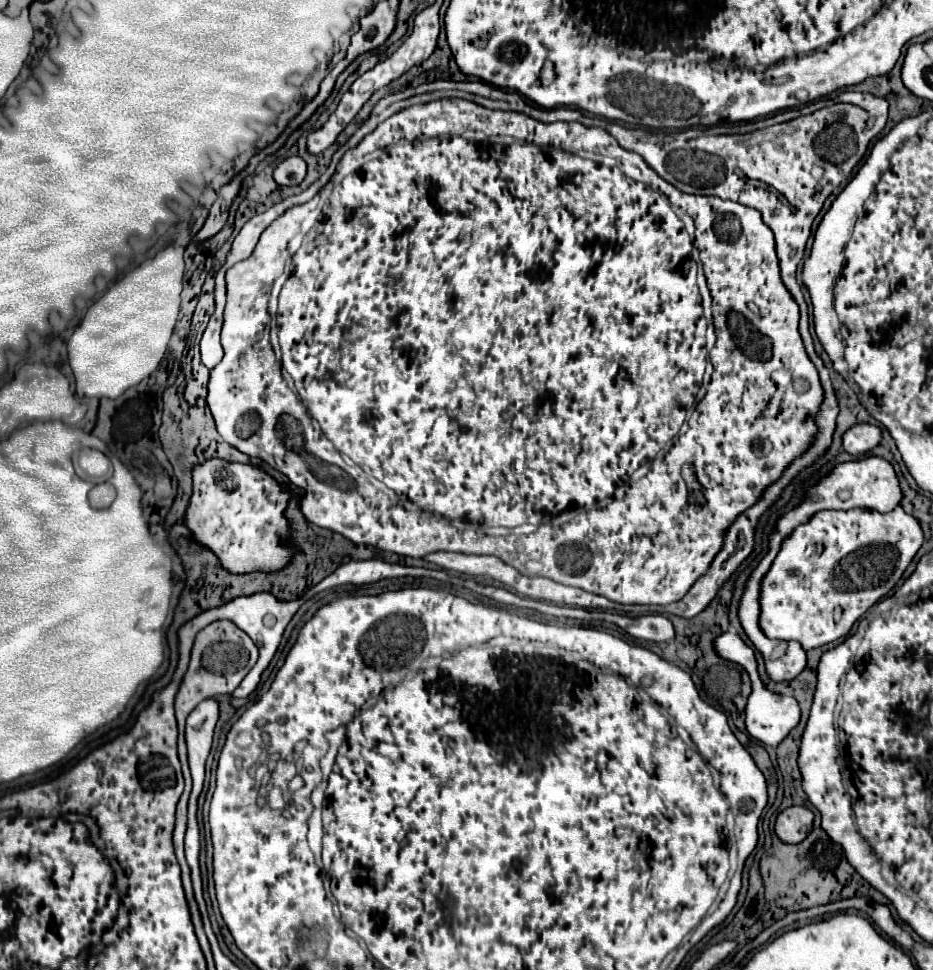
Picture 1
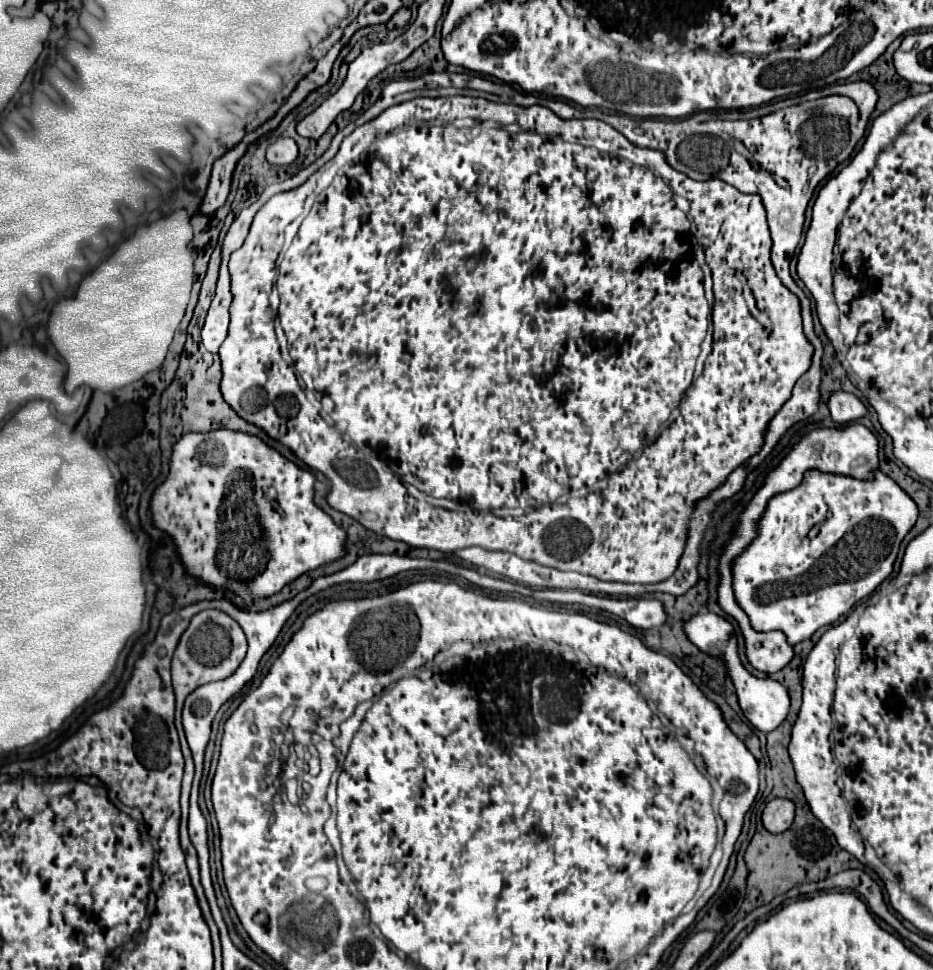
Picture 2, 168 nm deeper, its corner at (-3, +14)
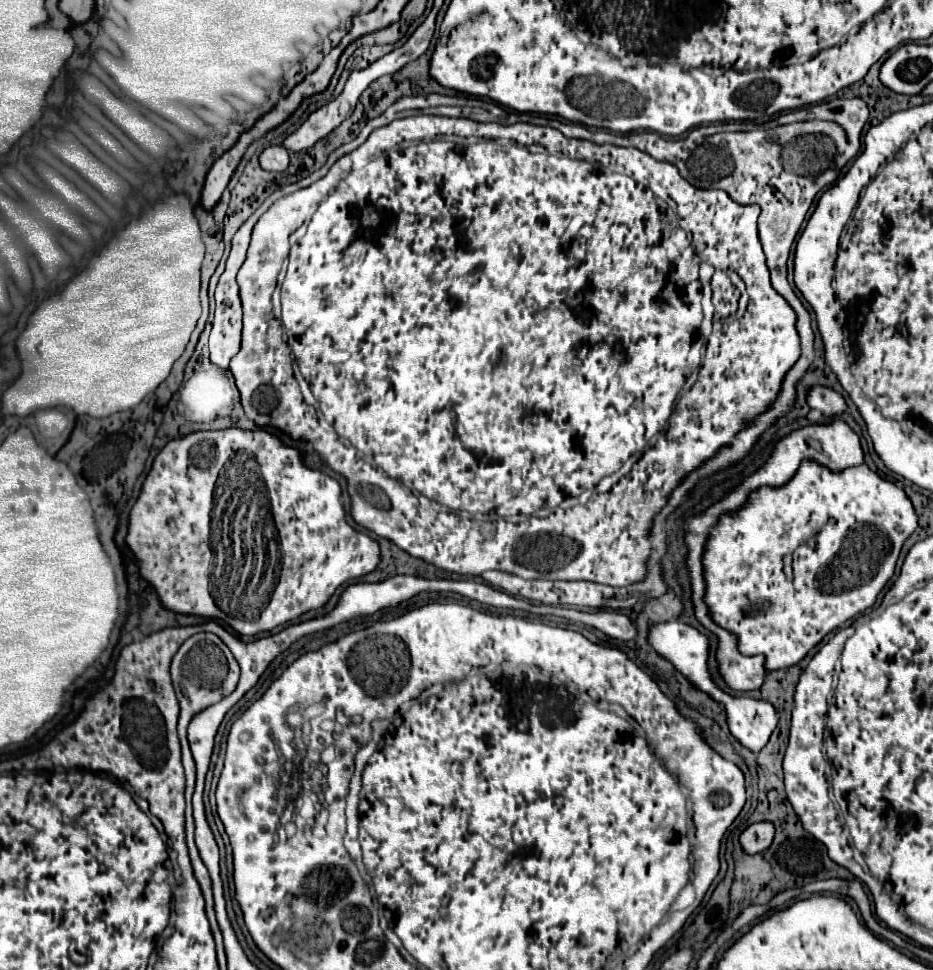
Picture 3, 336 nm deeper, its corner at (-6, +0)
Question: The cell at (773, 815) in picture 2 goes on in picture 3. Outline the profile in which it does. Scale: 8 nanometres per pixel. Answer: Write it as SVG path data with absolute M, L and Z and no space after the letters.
M758 822L758 824L752 824L748 826L742 836L740 836L740 844L742 848L748 852L748 854L758 854L758 852L764 852L766 848L770 848L772 840L774 840L774 824L770 822Z

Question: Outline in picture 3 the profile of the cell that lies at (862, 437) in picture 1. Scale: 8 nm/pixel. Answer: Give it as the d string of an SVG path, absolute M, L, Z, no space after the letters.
M816 386L810 390L808 404L810 404L810 408L820 410L826 418L834 418L834 416L844 414L848 410L846 400L838 392L824 388L824 386Z

